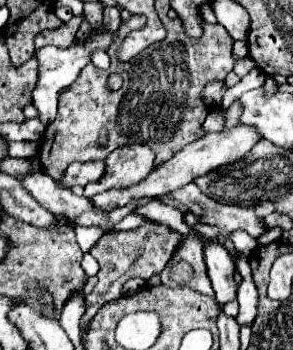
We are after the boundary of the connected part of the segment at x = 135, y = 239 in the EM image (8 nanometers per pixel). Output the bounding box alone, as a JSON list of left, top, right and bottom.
[81,225,181,331]

